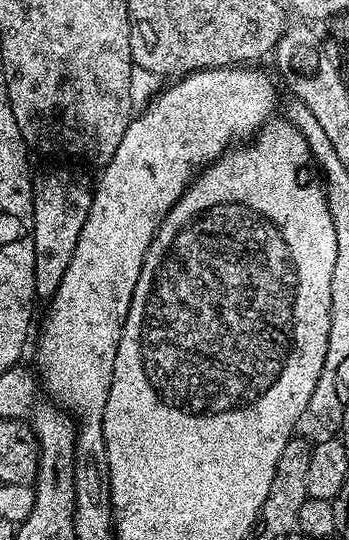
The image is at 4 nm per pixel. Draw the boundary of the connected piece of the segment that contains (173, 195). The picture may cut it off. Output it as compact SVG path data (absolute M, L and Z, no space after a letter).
M254 66L204 68L175 79L171 88L163 87L147 107L131 119L128 130L124 130L120 138L120 146L116 146L116 154L112 154L112 162L101 169L98 184L96 180L92 210L88 210L84 230L80 230L80 242L76 242L72 262L68 262L60 286L49 297L51 312L38 336L37 371L44 381L45 391L50 391L49 395L72 413L76 435L82 439L82 444L86 444L86 456L102 456L106 449L102 419L108 390L112 386L116 350L124 334L124 322L132 306L132 294L140 278L146 251L159 224L170 213L170 207L182 197L199 165L217 160L235 143L234 136L249 137L275 115L274 103L278 96L274 93L274 84L256 69Z

